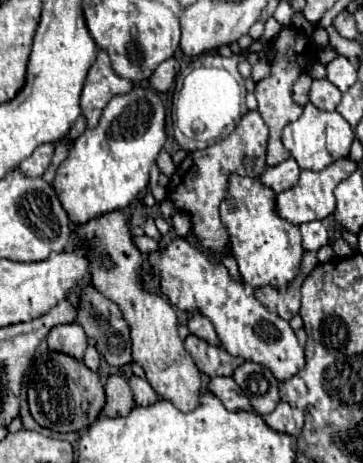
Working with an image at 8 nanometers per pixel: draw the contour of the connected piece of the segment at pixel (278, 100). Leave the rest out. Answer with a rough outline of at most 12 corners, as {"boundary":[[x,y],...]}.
{"boundary":[[284,26],[270,76],[256,84],[270,128],[268,166],[290,156],[282,128],[302,114],[292,84],[318,58],[304,32]]}

